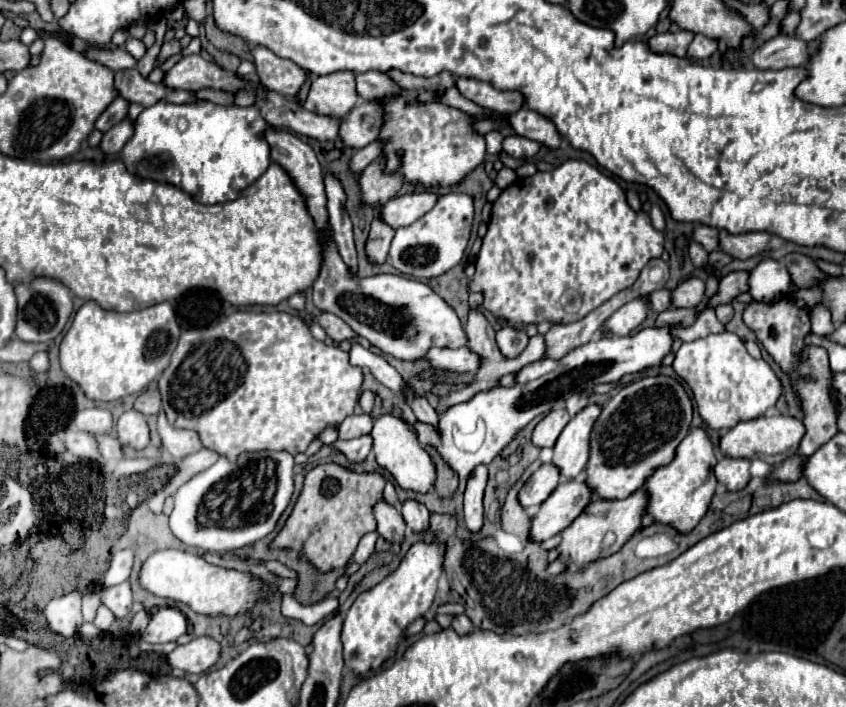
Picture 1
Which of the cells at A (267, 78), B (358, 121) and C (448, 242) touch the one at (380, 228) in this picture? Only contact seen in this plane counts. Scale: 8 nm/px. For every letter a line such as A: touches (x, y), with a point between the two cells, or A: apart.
A: apart
B: apart
C: touches (390, 245)

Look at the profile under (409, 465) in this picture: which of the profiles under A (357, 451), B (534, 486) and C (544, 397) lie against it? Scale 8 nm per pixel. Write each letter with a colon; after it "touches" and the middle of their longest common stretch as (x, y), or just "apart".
A: touches (372, 442)
B: apart
C: touches (417, 439)

